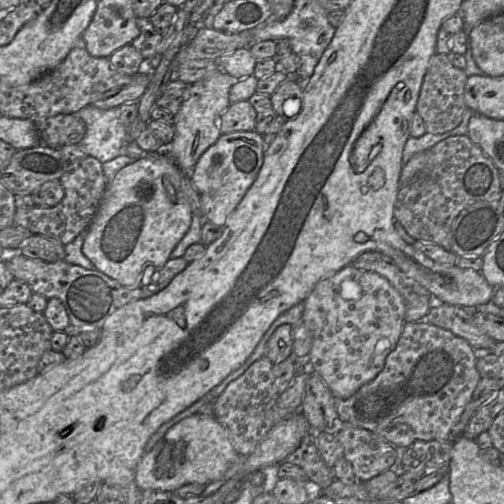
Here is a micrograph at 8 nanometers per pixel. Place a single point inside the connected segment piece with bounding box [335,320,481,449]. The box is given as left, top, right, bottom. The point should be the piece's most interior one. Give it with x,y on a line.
428,379

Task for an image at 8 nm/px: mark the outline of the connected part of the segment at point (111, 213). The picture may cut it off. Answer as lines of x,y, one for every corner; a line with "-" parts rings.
167,152
159,153
148,153
147,157
142,157
137,159
133,163
123,167
117,172
113,181
105,189
103,198
99,205
99,208
88,227
88,234
82,246
82,253
87,257
94,265
95,269
107,275
111,279
118,281
121,285
126,287
135,287
141,285
141,280
143,277
143,271
147,266
153,266
157,269
157,275
159,270
166,264
166,262
171,258
171,252
179,243
179,241
185,236
192,221
192,211
189,201
182,190
182,170
175,163
175,161
165,154

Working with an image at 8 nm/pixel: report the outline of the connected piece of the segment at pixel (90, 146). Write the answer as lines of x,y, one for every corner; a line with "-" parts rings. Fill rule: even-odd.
89,105
77,112
86,125
86,133
77,144
87,155
101,163
124,154
127,128
120,120
118,108
100,109

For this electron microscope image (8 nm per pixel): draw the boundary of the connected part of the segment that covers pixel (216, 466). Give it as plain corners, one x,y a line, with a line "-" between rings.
195,413
172,426
150,451
143,454
136,469
135,483
141,491
165,492
173,492
186,484
207,485
223,478
230,466
242,458
246,457
240,456
235,451
225,428
214,416

